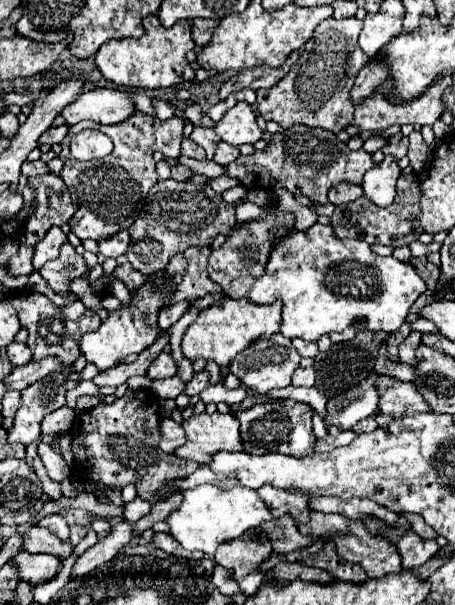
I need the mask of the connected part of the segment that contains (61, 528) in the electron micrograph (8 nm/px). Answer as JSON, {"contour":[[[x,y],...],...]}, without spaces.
{"contour":[[[49,514],[39,520],[39,526],[45,526],[49,532],[53,532],[61,542],[69,542],[69,526],[61,514]]]}

